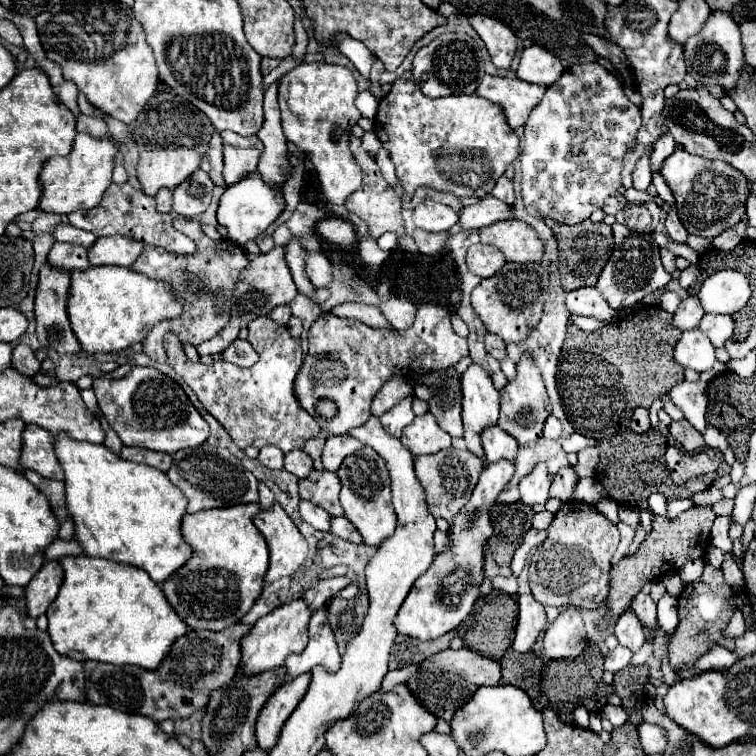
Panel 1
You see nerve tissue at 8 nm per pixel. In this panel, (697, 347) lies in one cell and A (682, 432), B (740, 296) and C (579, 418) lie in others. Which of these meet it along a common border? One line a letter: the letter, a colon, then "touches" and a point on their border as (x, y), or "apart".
A: apart
B: apart
C: touches (672, 354)

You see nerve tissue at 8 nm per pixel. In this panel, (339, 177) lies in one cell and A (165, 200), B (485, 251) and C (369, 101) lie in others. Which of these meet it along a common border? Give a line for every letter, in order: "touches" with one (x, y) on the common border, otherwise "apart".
A: apart
B: apart
C: touches (355, 105)

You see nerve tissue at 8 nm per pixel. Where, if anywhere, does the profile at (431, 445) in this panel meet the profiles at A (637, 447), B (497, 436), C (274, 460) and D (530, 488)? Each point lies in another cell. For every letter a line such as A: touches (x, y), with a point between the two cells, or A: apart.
A: apart
B: apart
C: apart
D: apart

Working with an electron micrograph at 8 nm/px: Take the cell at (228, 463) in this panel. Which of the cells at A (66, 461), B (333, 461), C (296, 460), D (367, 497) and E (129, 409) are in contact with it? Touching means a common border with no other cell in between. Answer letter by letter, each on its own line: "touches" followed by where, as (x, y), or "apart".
A: touches (179, 490)
B: apart
C: apart
D: apart
E: touches (190, 446)

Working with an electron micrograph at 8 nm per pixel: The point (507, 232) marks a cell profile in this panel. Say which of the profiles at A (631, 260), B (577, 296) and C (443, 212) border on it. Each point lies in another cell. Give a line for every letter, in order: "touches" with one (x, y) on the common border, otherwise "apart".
A: apart
B: apart
C: apart

